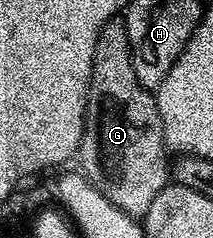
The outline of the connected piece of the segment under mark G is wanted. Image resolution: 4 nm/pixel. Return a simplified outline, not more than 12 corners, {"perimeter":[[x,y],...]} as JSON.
{"perimeter":[[126,23],[94,43],[79,168],[130,216],[170,184]]}

